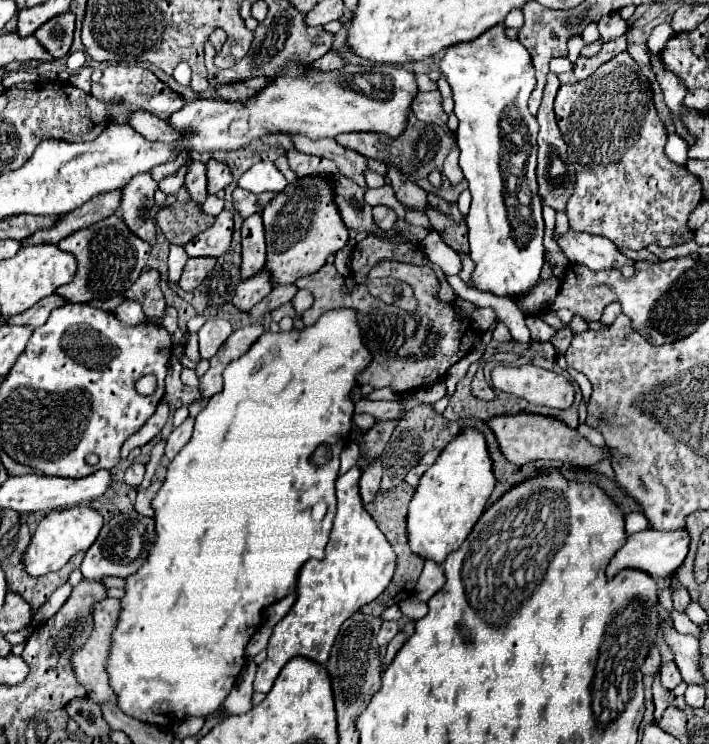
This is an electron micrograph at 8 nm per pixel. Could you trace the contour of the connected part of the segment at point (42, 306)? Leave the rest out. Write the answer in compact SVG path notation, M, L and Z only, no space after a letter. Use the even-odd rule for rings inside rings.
M56 294L46 296L44 300L40 300L40 304L34 304L28 312L24 312L24 316L12 316L12 318L8 318L4 324L16 324L16 326L32 326L32 328L38 328L38 326L42 326L42 324L48 320L50 312L52 312L54 308L62 306L64 302L66 302L66 300L60 298L60 296L56 296Z

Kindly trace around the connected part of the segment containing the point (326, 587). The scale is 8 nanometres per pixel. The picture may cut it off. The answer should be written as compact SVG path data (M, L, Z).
M350 468L336 480L338 510L330 530L330 540L326 544L326 556L320 562L308 560L302 566L296 588L298 598L292 610L274 626L274 634L268 642L268 658L256 672L256 692L268 694L280 670L296 656L306 656L316 664L326 664L340 626L354 612L360 612L362 606L376 600L392 580L392 572L396 570L396 554L392 552L388 540L384 540L380 528L376 528L372 516L364 512L364 504L356 488L360 472L362 470L358 468Z

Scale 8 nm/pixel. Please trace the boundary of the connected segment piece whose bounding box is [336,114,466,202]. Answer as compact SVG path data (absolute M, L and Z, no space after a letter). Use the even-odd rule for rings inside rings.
M410 114L408 120L408 128L404 132L404 136L396 138L396 140L384 140L384 136L372 136L372 134L362 134L362 132L354 132L354 134L342 134L336 136L336 142L348 150L354 150L366 158L374 158L374 160L382 160L384 164L390 164L394 168L398 168L402 174L406 174L414 184L418 184L420 188L424 188L426 192L434 192L440 198L448 200L448 202L456 202L460 192L466 186L456 186L456 188L440 188L436 190L434 186L430 186L428 182L428 174L432 170L442 170L442 162L448 156L450 148L452 148L452 138L448 134L444 134L442 128L434 126L434 124L424 124L420 122L414 114Z

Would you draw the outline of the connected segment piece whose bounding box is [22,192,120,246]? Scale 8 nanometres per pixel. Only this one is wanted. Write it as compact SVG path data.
M106 192L100 196L94 196L88 200L88 204L82 204L80 208L74 208L72 212L66 212L52 224L52 228L36 230L32 236L22 240L22 246L34 246L34 244L58 244L62 238L70 236L72 232L78 232L82 228L88 228L112 214L116 214L120 206L120 192Z

